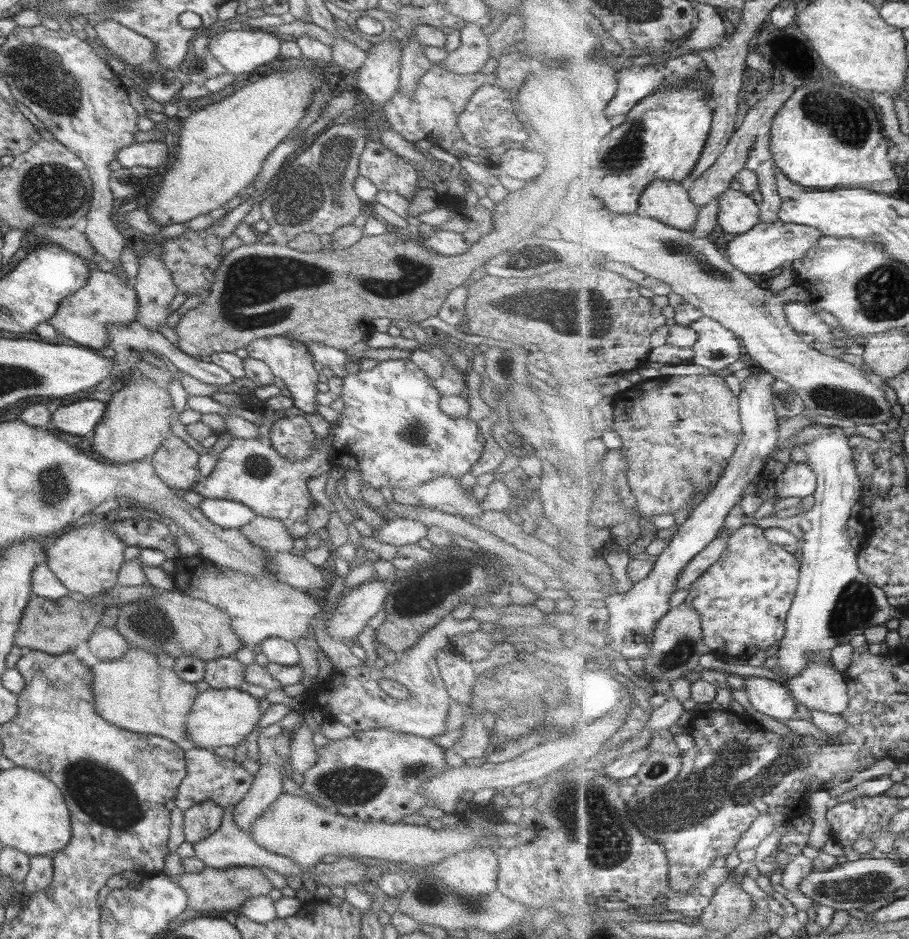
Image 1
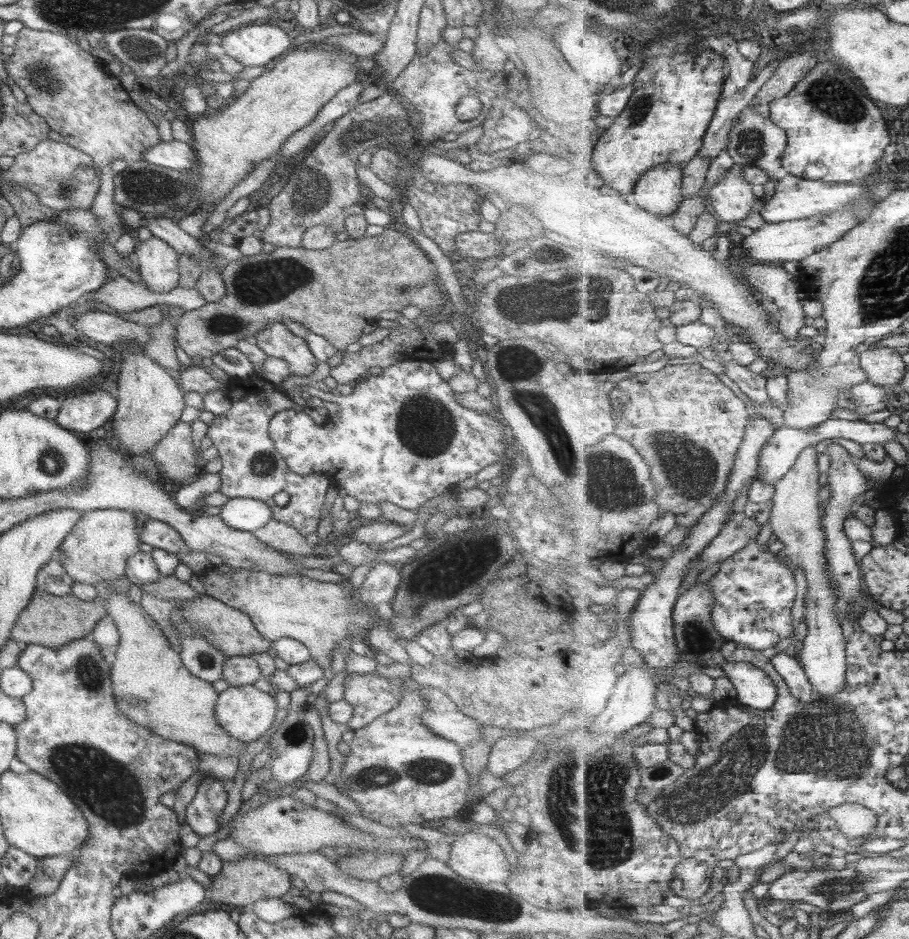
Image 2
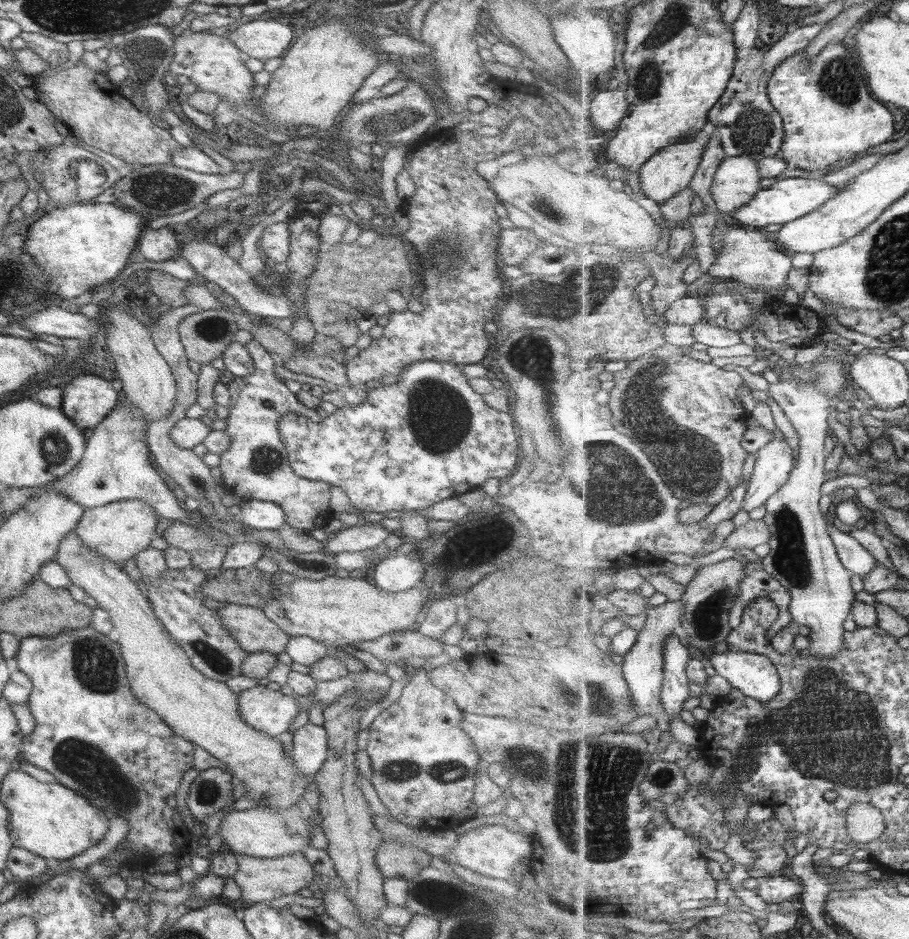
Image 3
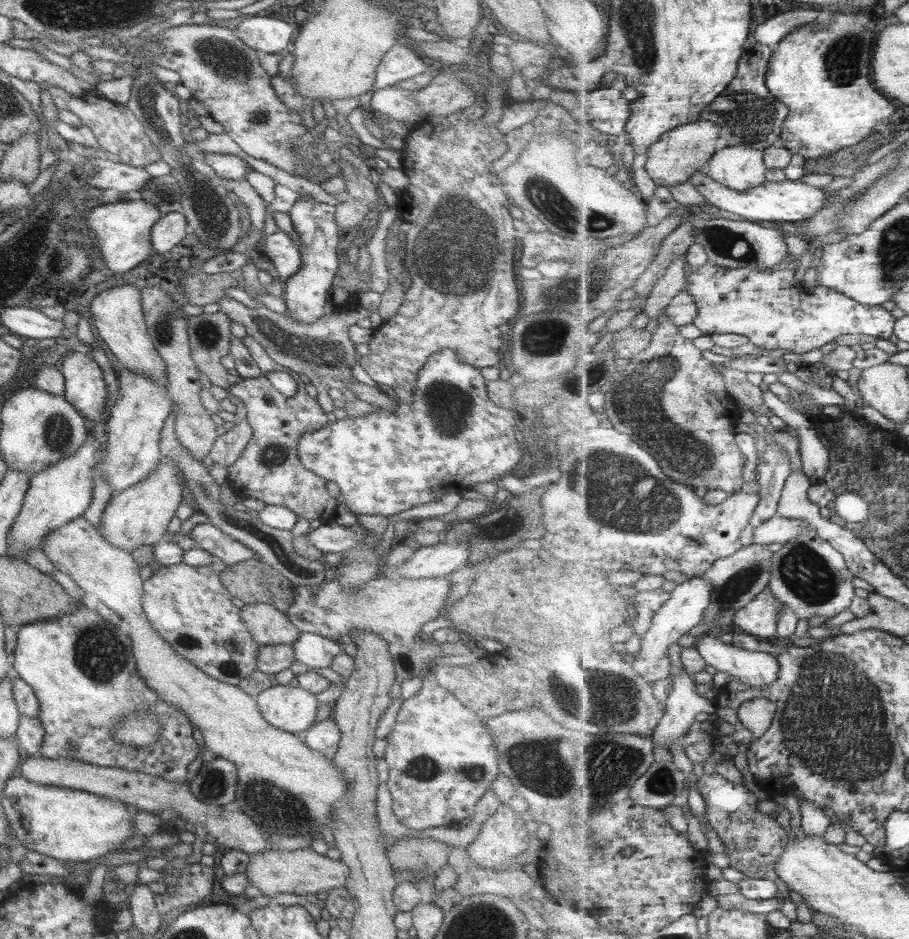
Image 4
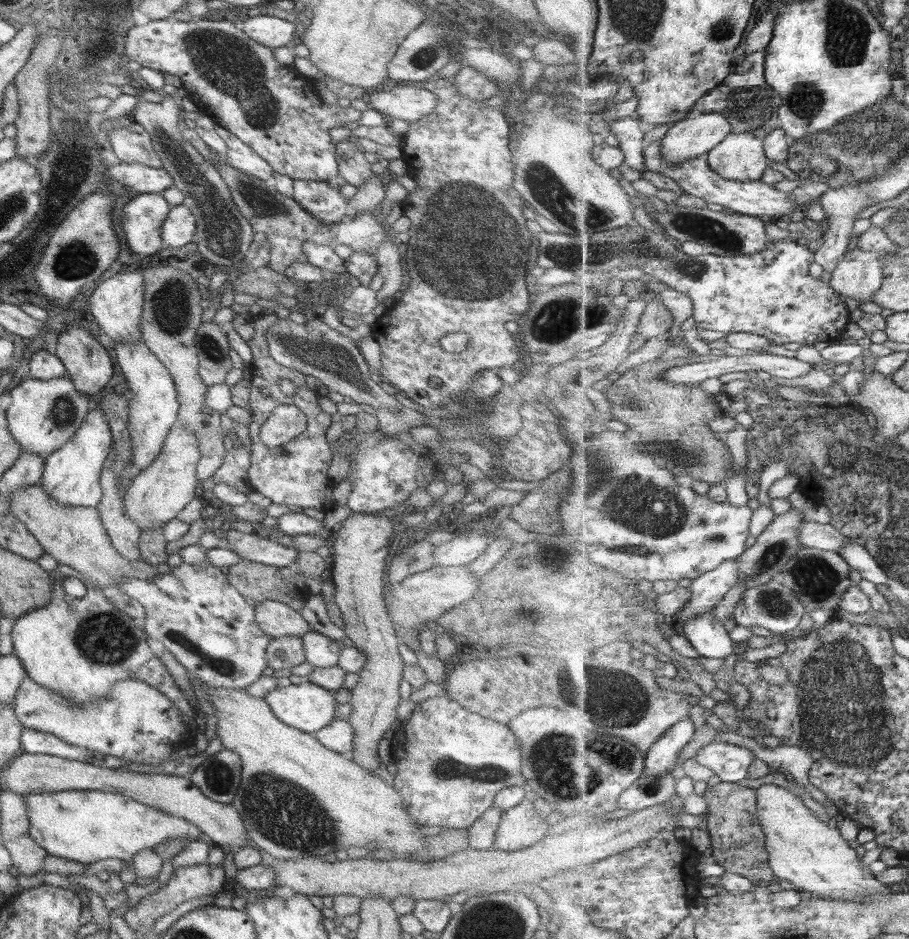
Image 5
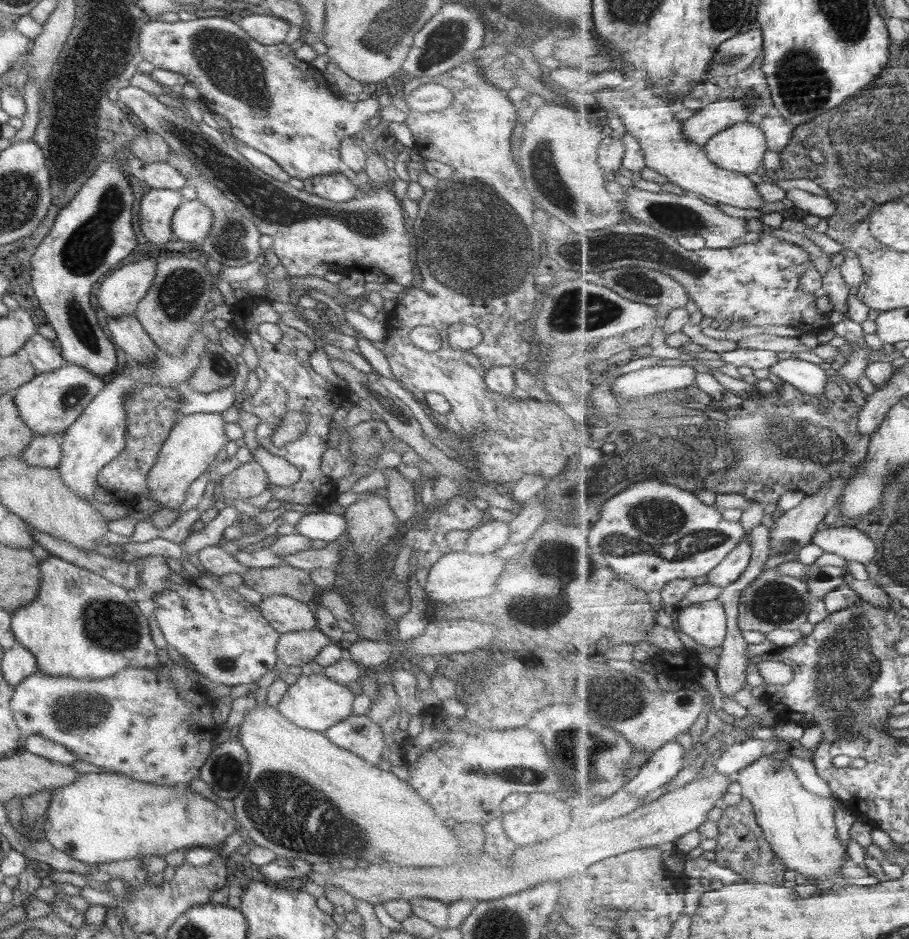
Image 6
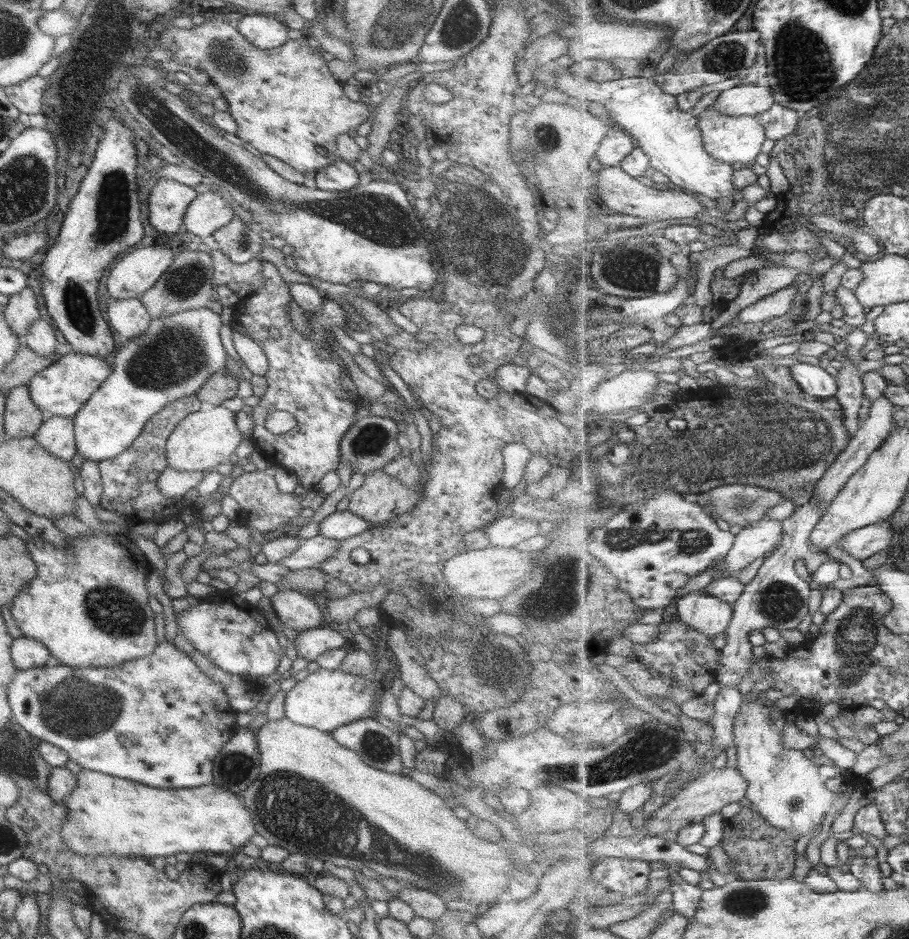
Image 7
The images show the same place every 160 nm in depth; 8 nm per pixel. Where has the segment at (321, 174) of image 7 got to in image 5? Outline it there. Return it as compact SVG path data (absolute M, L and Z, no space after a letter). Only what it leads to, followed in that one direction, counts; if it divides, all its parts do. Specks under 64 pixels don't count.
M296 180L292 186L290 197L322 225L339 222L347 212L348 199L339 193L340 186L333 181Z

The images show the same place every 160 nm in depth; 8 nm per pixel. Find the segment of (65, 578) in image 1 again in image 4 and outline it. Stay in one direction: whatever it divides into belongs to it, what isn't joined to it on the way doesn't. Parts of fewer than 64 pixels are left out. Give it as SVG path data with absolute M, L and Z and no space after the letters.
M161 458L157 466L145 478L128 486L125 490L120 490L113 494L103 509L102 519L100 526L97 526L97 530L105 539L105 542L109 542L117 550L131 552L133 548L139 548L139 546L152 546L165 534L168 522L174 517L174 512L182 503L183 482L179 469L169 459Z

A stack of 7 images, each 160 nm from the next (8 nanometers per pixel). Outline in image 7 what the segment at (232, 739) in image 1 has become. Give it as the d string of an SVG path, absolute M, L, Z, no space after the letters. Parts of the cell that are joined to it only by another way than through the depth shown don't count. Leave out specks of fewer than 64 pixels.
M318 668L284 693L284 717L296 725L331 734L343 724L372 718L379 690L379 685L371 677L349 674L339 669Z

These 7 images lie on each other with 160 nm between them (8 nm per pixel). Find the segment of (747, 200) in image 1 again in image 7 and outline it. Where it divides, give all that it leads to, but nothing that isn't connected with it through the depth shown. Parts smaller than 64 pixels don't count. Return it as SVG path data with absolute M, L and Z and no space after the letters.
M708 106L697 117L702 130L703 146L706 146L706 149L715 155L715 158L729 164L737 162L744 166L749 162L755 162L755 158L761 154L763 142L768 139L766 127L759 122L756 116L723 114Z

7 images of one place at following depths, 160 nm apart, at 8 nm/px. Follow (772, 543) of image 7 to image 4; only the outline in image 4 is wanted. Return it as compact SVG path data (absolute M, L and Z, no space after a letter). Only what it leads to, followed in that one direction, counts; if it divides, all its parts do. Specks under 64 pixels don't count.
M705 577L692 578L676 585L672 590L671 598L664 603L663 608L656 612L653 617L651 628L642 637L642 649L635 655L632 665L650 683L655 680L668 680L674 671L674 662L677 660L673 655L677 650L677 642L681 636L685 636L689 630L699 626L704 620L704 614L711 606L714 582Z

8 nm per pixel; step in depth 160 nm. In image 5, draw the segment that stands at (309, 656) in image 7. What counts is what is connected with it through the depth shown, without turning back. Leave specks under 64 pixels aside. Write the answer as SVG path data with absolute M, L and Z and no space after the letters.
M273 637L266 646L264 658L266 666L273 670L291 669L305 660L300 637Z

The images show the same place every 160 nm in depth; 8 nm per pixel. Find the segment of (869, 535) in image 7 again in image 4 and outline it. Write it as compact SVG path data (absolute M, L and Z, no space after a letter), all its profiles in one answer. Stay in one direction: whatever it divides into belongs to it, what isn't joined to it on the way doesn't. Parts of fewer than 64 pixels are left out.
M775 516L754 528L752 544L781 544L795 540L806 532L803 519L788 519Z

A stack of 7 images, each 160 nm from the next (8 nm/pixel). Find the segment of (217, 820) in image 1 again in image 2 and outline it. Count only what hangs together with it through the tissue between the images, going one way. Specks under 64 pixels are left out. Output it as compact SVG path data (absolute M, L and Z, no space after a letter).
M213 778L197 786L194 798L185 809L184 822L199 837L213 834L220 827L217 819L226 805L226 791L223 784Z

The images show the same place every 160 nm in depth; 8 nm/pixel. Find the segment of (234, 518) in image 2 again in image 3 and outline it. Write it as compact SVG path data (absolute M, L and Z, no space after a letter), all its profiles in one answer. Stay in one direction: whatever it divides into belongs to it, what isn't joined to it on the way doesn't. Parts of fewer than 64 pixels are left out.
M241 500L239 502L241 508L240 513L237 515L244 522L245 525L257 530L277 530L285 523L285 515L279 506L272 502L263 502L260 500Z

